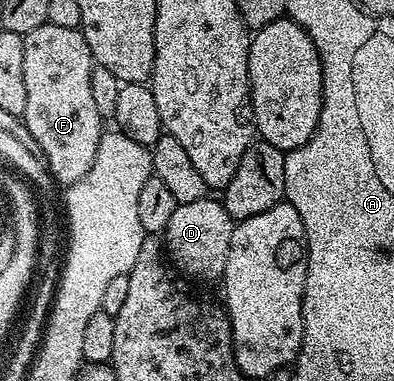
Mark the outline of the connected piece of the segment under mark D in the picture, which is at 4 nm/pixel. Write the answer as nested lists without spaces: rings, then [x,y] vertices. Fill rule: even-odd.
[[[206,196],[194,202],[176,205],[169,226],[163,233],[163,242],[168,255],[173,256],[181,269],[199,278],[217,280],[222,277],[228,260],[229,242],[235,225],[222,201]]]

